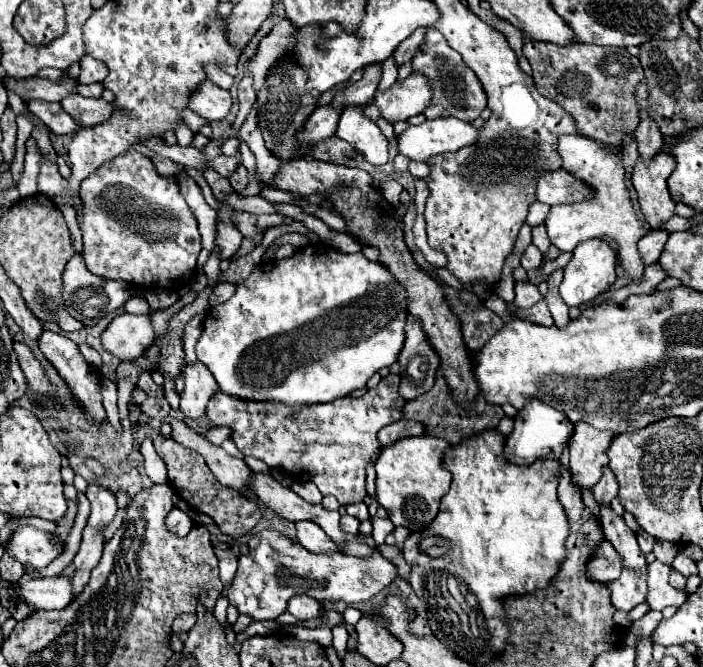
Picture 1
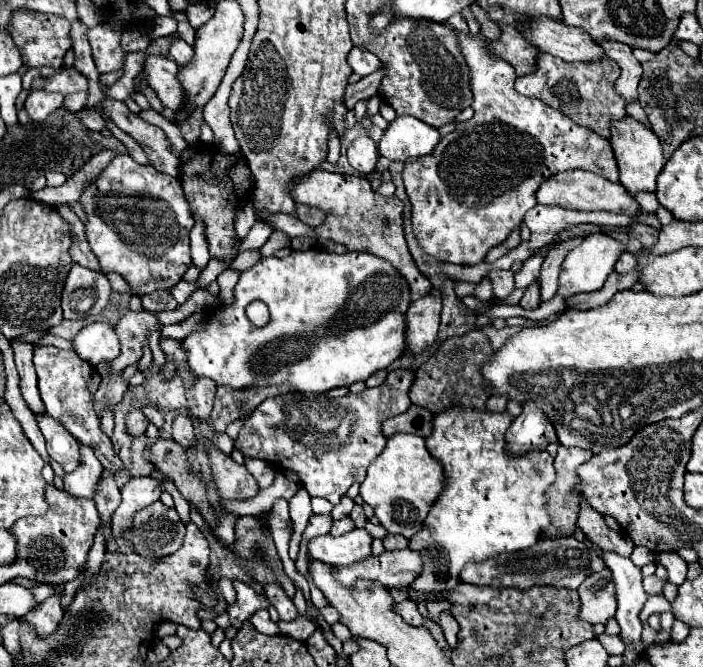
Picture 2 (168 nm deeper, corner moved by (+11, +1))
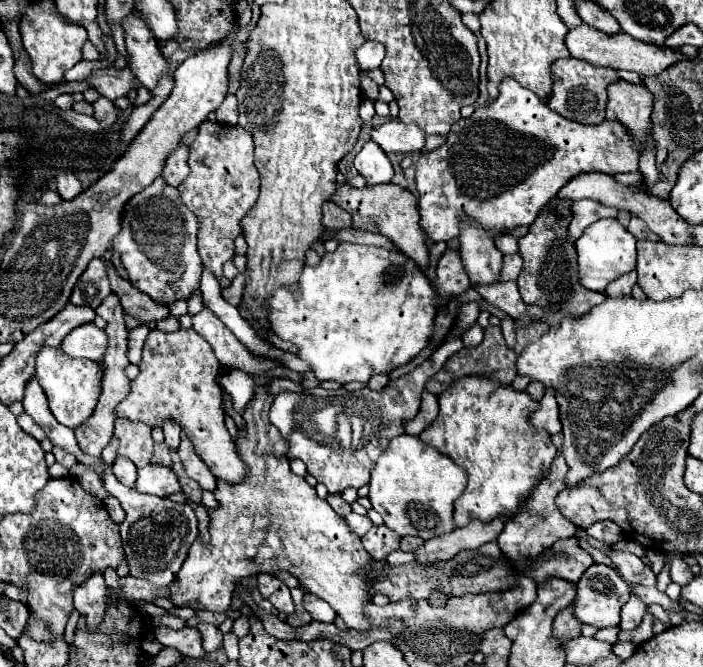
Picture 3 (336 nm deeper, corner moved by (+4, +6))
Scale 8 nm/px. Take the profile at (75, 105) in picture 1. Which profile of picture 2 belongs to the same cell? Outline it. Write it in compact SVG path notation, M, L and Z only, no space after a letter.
M105 101L103 103L103 111L107 111L107 117L125 133L129 133L147 153L149 163L165 175L171 177L179 177L179 157L171 153L171 143L165 137L165 133L155 127L145 123L143 119L139 119L135 113L131 113L121 101Z

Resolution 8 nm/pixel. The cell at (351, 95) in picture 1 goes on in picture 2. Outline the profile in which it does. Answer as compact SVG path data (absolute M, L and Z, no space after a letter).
M357 47L351 49L347 61L349 61L349 65L353 67L353 71L359 73L361 77L371 75L373 71L377 71L377 69L381 67L381 61L377 59L377 55L373 55L373 53L365 51L365 49L357 49Z

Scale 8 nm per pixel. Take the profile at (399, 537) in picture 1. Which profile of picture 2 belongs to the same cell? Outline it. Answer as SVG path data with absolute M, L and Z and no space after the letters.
M387 535L383 539L383 545L387 551L397 551L397 549L407 549L409 547L409 539L401 537L401 535Z

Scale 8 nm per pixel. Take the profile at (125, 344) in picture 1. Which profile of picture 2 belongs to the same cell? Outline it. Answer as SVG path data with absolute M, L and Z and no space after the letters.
M91 323L83 327L71 345L73 351L93 367L103 361L113 361L119 355L119 337L109 323Z

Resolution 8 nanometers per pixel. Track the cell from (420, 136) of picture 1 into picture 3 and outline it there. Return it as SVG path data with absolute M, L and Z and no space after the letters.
M390 120L378 128L372 130L372 140L384 150L384 152L422 152L426 144L426 134L420 130L416 122L402 122L402 120Z

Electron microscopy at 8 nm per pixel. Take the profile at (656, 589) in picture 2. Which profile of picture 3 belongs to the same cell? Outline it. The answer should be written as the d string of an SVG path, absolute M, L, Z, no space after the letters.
M608 546L606 554L610 556L610 560L616 564L618 572L622 574L622 578L626 582L632 584L644 584L644 586L654 586L656 584L656 574L652 572L650 566L646 566L636 554L628 552L628 550L614 550L612 546Z

